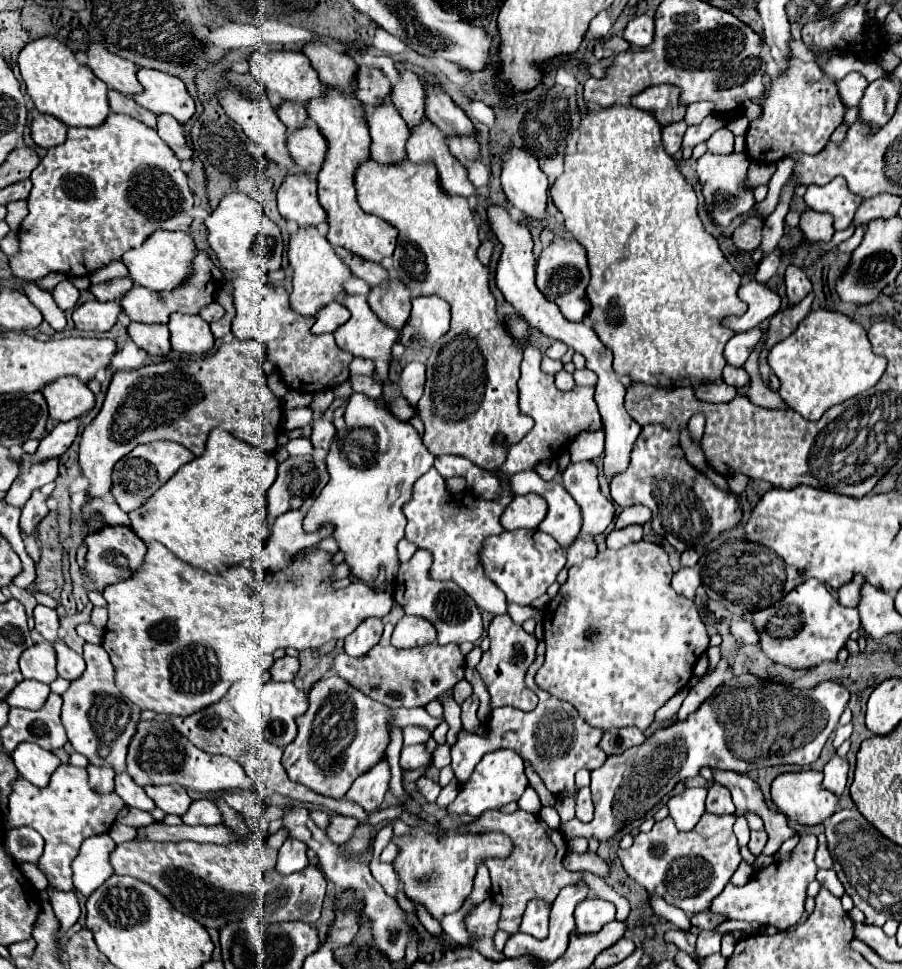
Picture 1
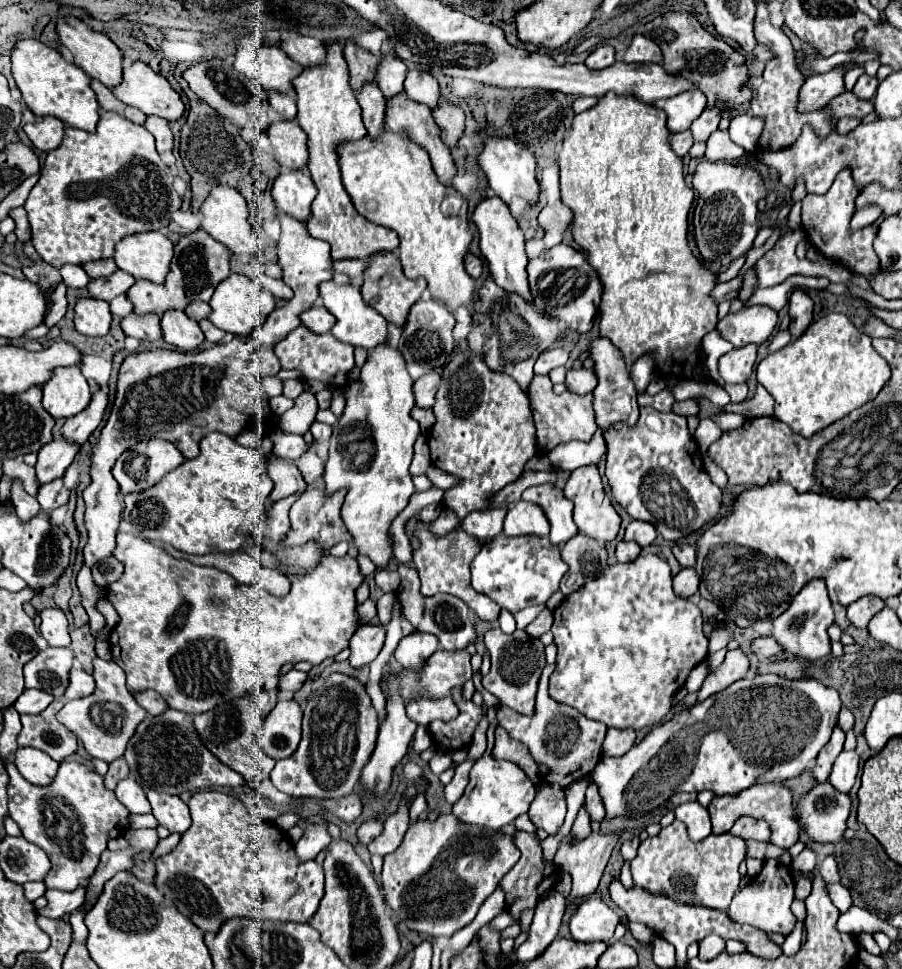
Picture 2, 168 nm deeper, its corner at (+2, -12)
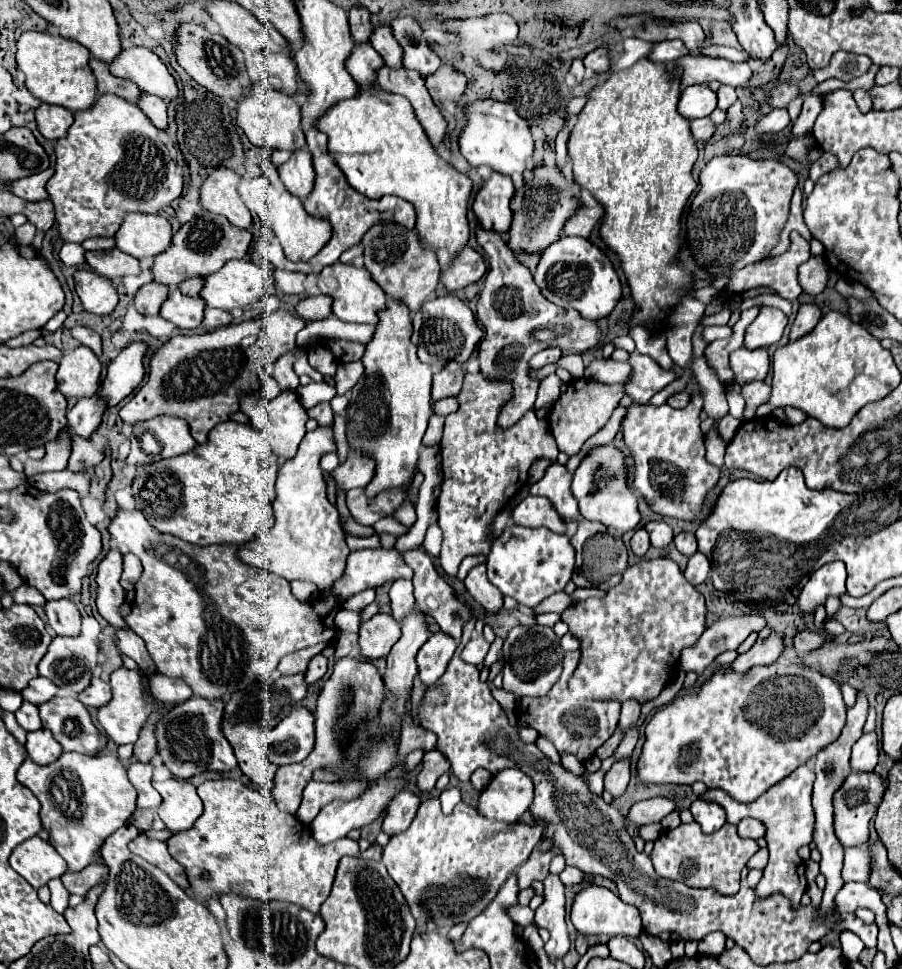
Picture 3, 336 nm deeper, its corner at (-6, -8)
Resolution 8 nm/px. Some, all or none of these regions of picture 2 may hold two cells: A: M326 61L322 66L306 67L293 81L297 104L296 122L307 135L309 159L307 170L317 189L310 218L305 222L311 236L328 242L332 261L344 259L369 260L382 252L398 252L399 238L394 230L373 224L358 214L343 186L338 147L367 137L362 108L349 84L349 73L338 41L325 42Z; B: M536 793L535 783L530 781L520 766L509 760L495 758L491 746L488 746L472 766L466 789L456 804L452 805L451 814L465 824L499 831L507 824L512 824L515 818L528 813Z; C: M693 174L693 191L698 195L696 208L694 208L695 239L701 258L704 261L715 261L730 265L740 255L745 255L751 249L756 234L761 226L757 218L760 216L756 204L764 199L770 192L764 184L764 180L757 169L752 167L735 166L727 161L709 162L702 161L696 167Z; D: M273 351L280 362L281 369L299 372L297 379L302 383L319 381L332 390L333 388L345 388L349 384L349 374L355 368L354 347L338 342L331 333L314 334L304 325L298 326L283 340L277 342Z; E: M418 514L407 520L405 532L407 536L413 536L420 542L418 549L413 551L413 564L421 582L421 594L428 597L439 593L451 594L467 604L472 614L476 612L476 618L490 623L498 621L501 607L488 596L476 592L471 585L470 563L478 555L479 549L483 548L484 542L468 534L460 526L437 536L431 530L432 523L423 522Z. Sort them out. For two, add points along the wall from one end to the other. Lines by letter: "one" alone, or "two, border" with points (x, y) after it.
A: one
B: one
C: one
D: one
E: one

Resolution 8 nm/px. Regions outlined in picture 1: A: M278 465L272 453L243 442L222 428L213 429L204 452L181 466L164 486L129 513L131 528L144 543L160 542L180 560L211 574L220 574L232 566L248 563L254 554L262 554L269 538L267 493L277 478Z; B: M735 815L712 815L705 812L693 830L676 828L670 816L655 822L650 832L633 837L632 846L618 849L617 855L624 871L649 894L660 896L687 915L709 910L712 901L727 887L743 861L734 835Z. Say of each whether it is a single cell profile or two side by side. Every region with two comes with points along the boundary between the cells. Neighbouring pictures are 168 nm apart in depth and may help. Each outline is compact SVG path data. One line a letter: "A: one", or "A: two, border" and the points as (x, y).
A: one
B: one

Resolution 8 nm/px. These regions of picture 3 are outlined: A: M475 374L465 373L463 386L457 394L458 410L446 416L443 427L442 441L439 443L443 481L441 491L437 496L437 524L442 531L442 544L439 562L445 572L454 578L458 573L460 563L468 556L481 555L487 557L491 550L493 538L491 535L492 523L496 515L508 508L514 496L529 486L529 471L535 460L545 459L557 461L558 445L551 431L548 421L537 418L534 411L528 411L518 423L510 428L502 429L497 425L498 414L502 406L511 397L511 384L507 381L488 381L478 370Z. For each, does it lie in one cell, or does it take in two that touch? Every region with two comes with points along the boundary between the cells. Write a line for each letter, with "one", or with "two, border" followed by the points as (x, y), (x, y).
A: one

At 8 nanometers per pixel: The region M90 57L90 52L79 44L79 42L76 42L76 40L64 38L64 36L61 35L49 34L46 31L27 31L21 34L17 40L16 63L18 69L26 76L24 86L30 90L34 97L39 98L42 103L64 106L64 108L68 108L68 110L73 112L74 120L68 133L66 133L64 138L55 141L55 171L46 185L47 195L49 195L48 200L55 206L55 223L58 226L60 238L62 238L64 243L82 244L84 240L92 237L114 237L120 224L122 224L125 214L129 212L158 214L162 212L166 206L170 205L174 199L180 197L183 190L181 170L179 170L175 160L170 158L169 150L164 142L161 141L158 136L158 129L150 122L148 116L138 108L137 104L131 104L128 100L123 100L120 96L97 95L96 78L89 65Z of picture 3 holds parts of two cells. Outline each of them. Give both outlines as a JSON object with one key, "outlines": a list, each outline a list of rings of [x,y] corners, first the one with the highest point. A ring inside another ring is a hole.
{"outlines":[[[[27,31],[17,40],[16,63],[26,76],[24,86],[42,103],[64,106],[73,113],[88,110],[97,97],[96,78],[89,65],[90,57],[90,52],[76,40],[46,31]]],[[[97,95],[91,108],[75,112],[73,113],[73,117],[73,124],[70,126],[66,136],[55,141],[55,171],[46,185],[47,195],[49,195],[48,200],[55,206],[55,223],[58,226],[60,238],[62,238],[64,243],[82,244],[84,240],[92,237],[114,237],[120,224],[122,224],[125,214],[129,212],[158,214],[162,212],[166,206],[170,205],[174,199],[181,196],[183,190],[183,176],[181,170],[179,170],[175,160],[170,158],[169,150],[158,136],[158,129],[150,122],[148,116],[138,108],[137,104],[131,104],[128,100],[123,100],[120,96],[116,95]]]]}

